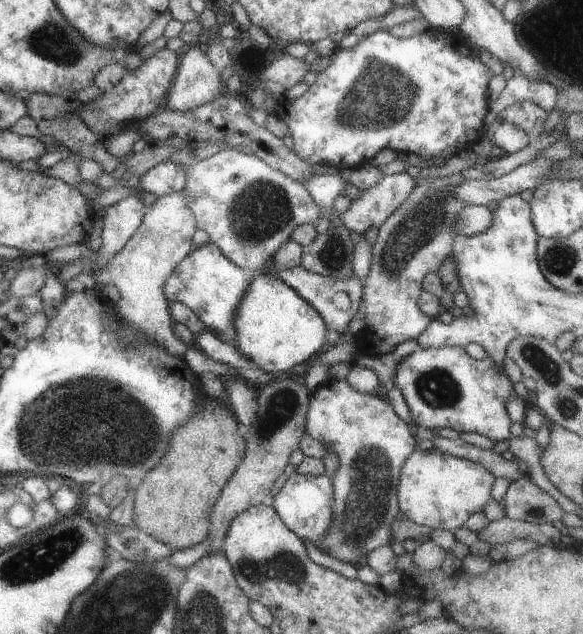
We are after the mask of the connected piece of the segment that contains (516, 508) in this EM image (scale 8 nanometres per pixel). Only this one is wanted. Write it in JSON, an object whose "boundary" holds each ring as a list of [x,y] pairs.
{"boundary":[[[525,476],[509,485],[501,505],[505,516],[538,524],[558,524],[564,513],[559,503],[548,492]]]}

